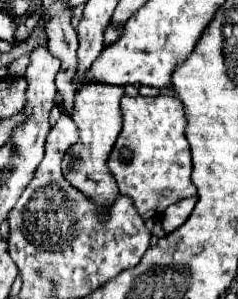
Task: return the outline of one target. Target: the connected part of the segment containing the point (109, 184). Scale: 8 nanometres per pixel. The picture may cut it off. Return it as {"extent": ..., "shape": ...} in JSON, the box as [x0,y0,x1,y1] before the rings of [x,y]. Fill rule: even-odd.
{"extent":[62,84,124,206],"shape":[[[90,84],[90,86],[82,86],[82,90],[76,92],[76,100],[74,100],[72,120],[80,128],[80,142],[66,152],[66,158],[62,160],[62,172],[74,188],[82,190],[82,194],[86,194],[88,198],[94,198],[94,202],[98,202],[100,206],[114,202],[114,198],[118,196],[118,186],[106,162],[110,158],[114,140],[118,138],[122,126],[122,112],[120,112],[122,96],[124,96],[122,86]]]}

